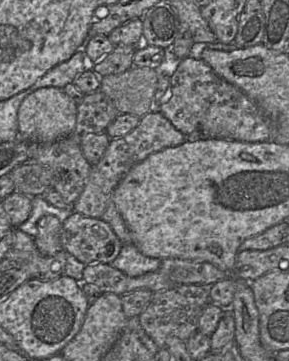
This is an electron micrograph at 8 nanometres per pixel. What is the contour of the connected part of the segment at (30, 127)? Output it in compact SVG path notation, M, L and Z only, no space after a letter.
M39 88L25 97L18 109L19 137L29 143L51 143L68 137L75 129L77 113L77 104L63 89Z

